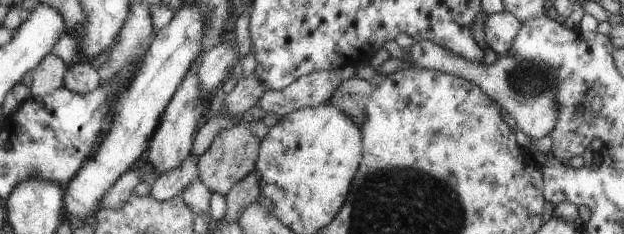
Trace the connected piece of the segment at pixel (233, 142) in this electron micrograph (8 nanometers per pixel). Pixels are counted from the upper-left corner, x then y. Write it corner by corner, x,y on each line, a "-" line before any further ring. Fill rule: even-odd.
238,122
233,127
221,131
211,143
211,147
198,158
198,180
209,189
209,192
225,197
241,179
245,178
245,175
252,174
256,170
259,154
260,139
253,136
248,123

